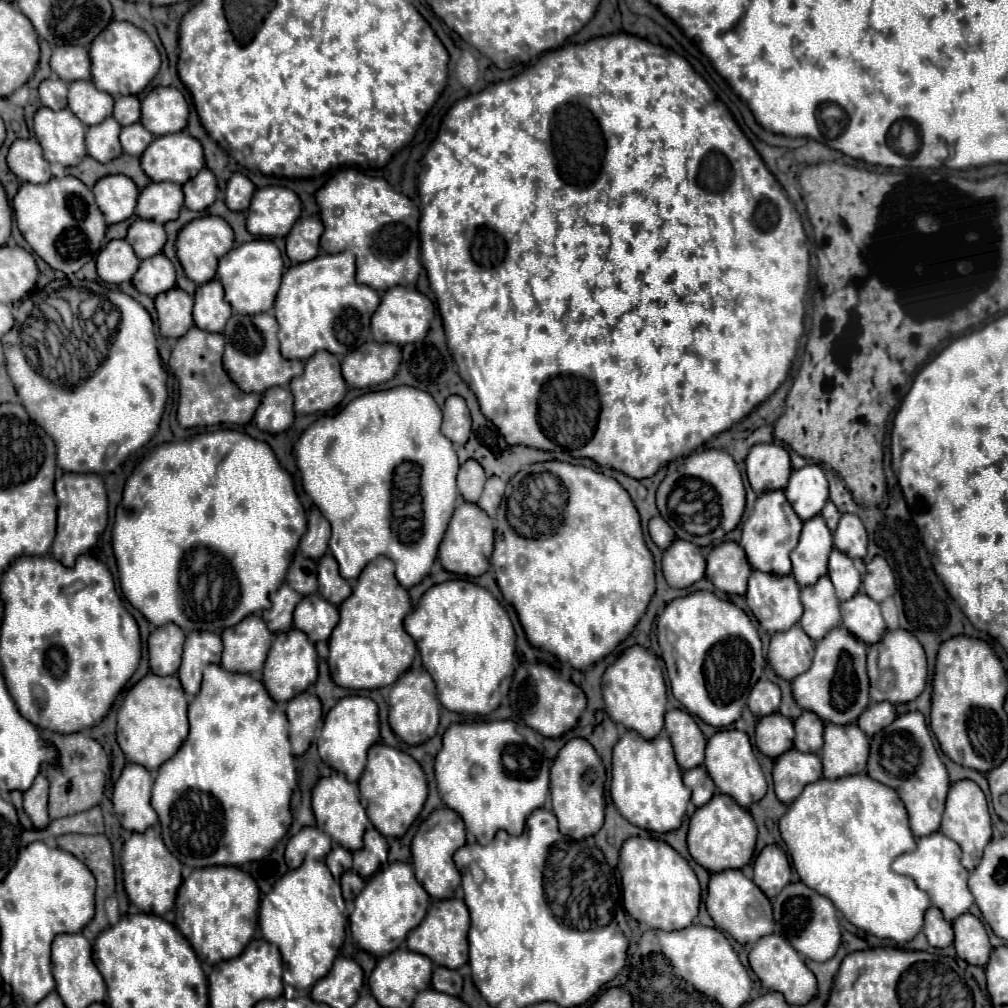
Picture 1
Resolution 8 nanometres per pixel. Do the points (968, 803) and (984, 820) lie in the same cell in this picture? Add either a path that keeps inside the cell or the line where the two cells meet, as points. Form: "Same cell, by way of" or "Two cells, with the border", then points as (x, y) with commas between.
Same cell, by way of (979, 810)

